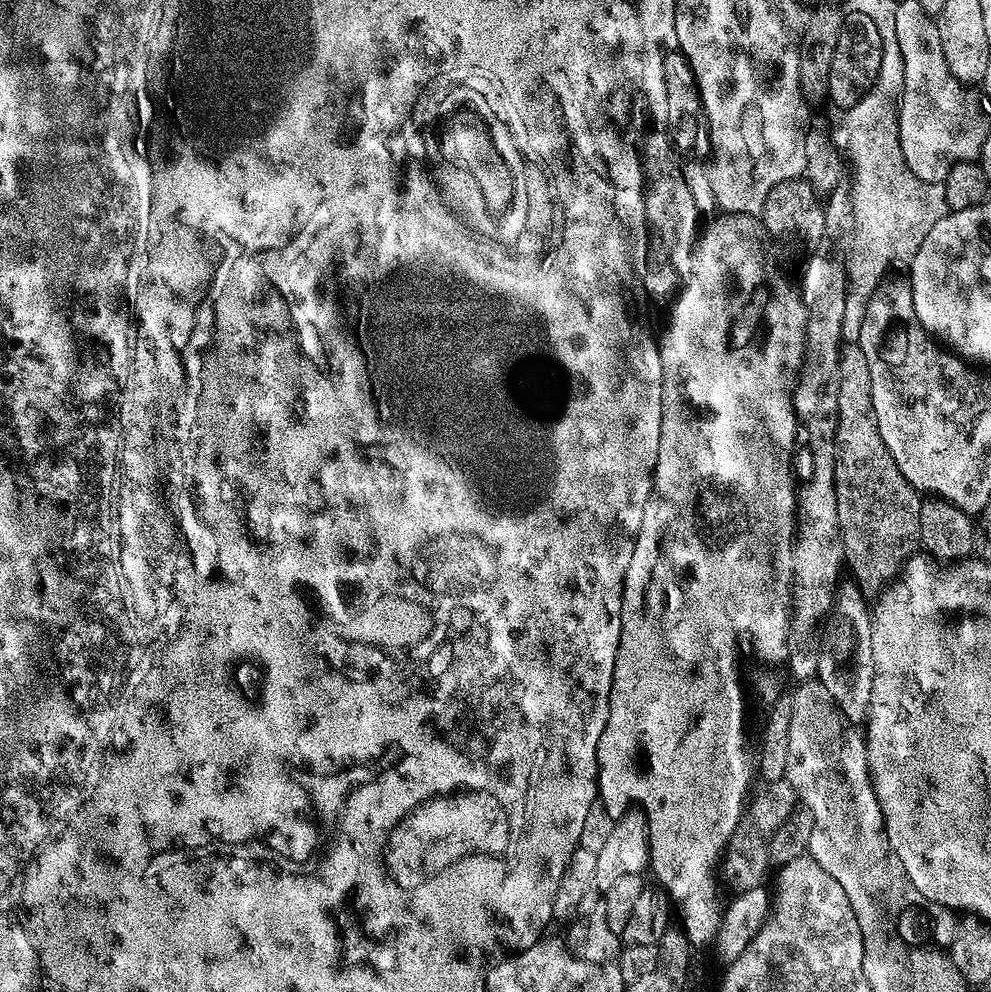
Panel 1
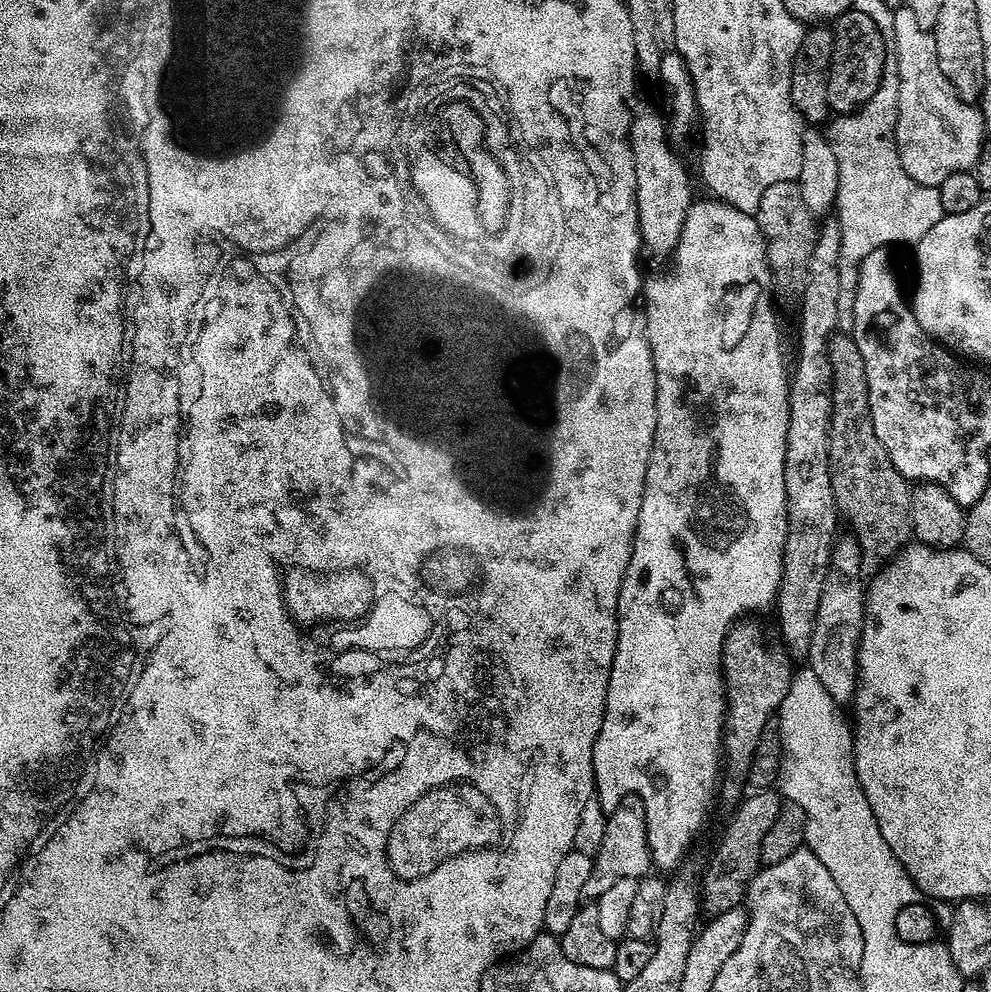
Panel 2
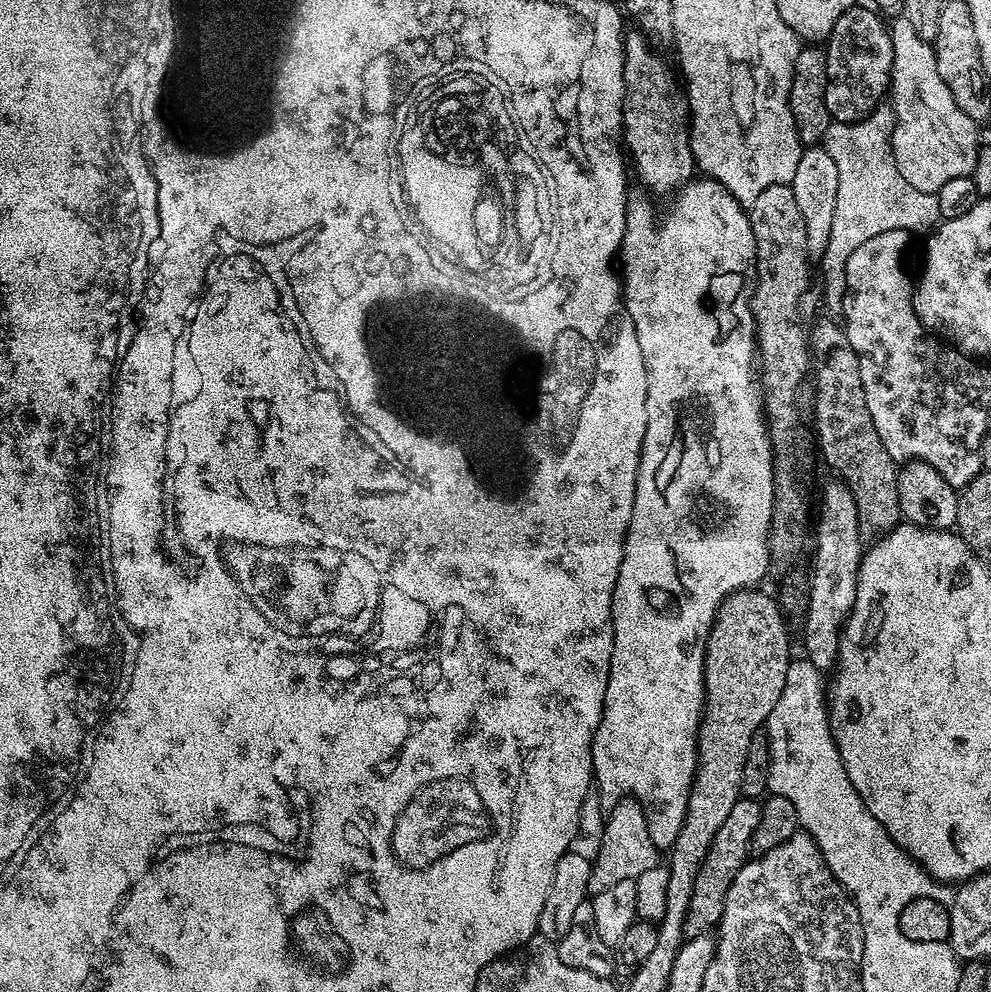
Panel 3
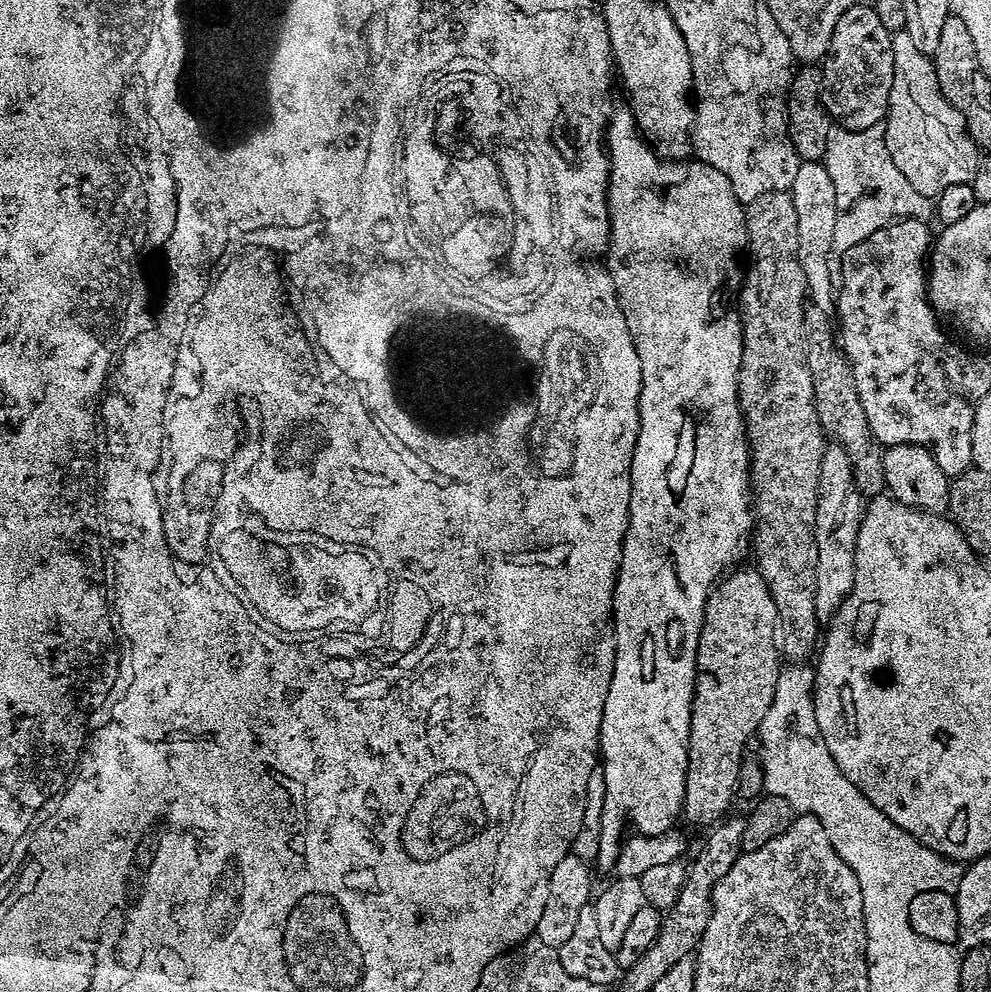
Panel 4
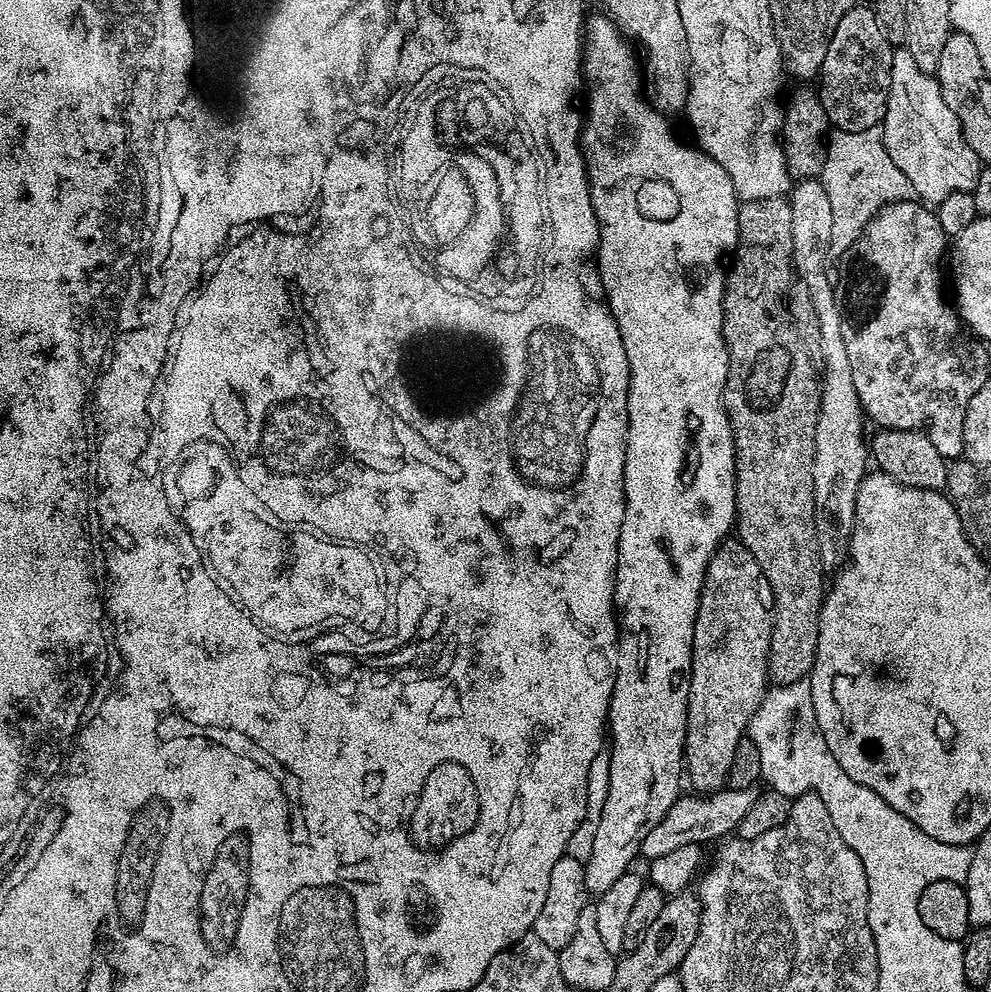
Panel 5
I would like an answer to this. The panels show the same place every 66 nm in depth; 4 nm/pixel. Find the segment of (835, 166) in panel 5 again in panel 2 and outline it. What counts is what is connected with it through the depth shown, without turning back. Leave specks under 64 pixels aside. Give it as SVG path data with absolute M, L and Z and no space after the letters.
M888 50L881 84L873 96L855 112L837 115L826 128L830 150L834 150L834 158L838 158L834 219L840 224L840 261L836 269L840 320L844 322L852 318L856 274L860 271L861 262L875 248L888 248L892 244L914 246L930 231L930 226L945 215L939 188L914 182L900 161L896 149L899 85L896 54Z

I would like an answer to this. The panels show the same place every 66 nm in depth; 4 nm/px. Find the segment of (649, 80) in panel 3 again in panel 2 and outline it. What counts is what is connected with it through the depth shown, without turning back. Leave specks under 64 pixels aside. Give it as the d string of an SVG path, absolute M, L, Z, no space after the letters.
M644 112L632 121L630 139L636 175L636 213L640 215L640 238L647 247L649 244L652 248L672 250L680 240L684 219L694 203L694 195L692 196L692 188L688 185L688 172L684 169L683 162L676 157L675 150L668 145L668 136L670 137L670 128L663 115L660 117L652 112Z

